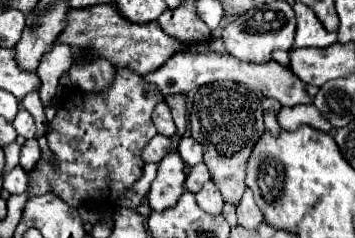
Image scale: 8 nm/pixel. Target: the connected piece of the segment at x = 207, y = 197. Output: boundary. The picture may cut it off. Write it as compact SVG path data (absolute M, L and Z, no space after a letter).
M209 179L203 189L195 195L197 199L197 205L201 209L205 209L207 213L221 213L221 207L223 207L223 197L221 197L221 191L219 187L213 183L213 179Z

